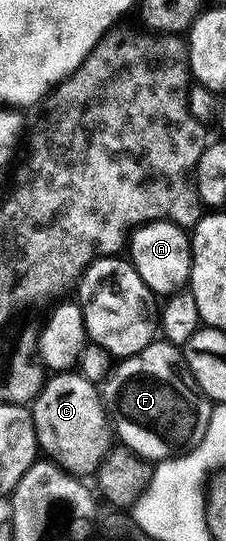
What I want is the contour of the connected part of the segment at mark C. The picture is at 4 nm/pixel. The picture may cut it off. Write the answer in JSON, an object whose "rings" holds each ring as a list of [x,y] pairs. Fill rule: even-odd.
{"rings":[[[78,370],[53,373],[32,402],[32,411],[39,449],[71,476],[87,478],[97,473],[111,450],[112,420],[108,412],[106,416],[107,405],[99,385],[80,373]]]}

